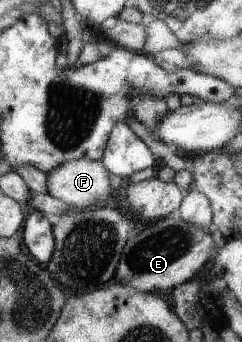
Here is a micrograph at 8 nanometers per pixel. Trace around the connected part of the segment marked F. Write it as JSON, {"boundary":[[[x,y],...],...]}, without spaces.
{"boundary":[[[72,160],[48,174],[49,194],[66,202],[71,209],[84,212],[111,194],[109,172],[101,161]]]}

